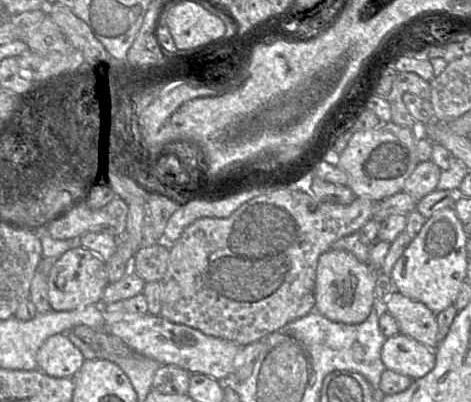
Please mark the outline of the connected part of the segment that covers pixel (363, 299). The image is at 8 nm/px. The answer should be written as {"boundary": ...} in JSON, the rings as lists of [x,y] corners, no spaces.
{"boundary":[[[329,249],[318,258],[315,282],[315,310],[331,321],[359,324],[365,321],[373,308],[376,271],[358,260],[352,253]]]}

